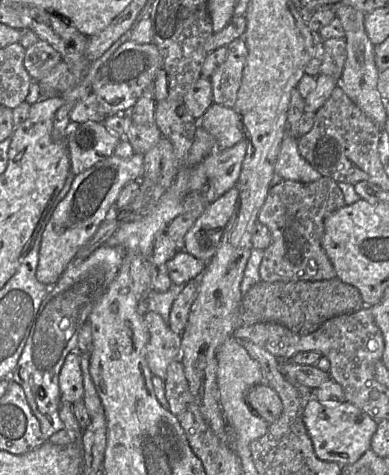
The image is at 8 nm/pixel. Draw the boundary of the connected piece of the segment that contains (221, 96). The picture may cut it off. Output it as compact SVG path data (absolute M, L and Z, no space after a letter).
M243 37L230 42L227 50L225 61L215 70L210 80L213 102L233 108L241 85L248 50Z

